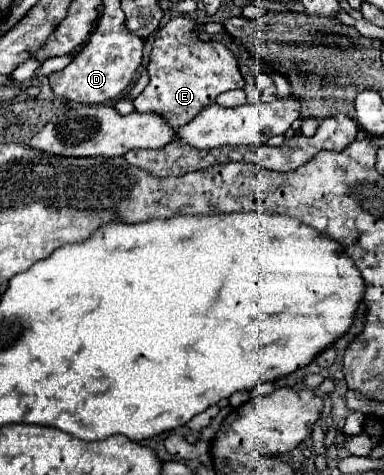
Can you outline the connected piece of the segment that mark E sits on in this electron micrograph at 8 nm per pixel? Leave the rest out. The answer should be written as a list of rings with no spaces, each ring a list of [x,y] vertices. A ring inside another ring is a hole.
[[[175,16],[157,32],[147,64],[151,80],[133,100],[137,112],[161,112],[173,128],[191,122],[203,108],[215,104],[219,94],[243,88],[245,84],[233,52],[221,42],[199,40],[193,32],[193,24],[189,16]]]

